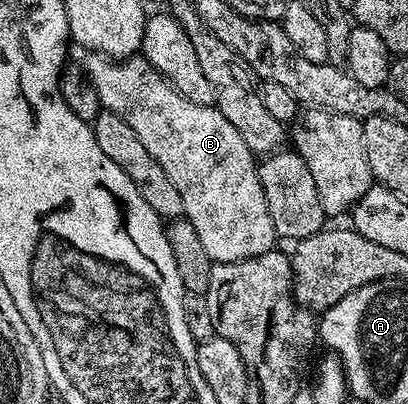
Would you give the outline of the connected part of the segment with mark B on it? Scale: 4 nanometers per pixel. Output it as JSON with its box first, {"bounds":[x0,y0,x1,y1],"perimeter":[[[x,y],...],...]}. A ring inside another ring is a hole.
{"bounds":[78,51,278,264],"perimeter":[[[85,51],[83,55],[84,57],[79,57],[78,63],[90,78],[94,90],[98,90],[101,109],[105,112],[118,114],[118,118],[122,118],[126,122],[126,126],[130,126],[130,130],[134,130],[134,134],[138,134],[142,146],[146,146],[146,150],[150,150],[150,155],[154,157],[154,162],[158,162],[158,166],[162,166],[162,170],[166,170],[166,178],[170,178],[170,182],[174,182],[175,188],[178,189],[178,194],[182,194],[184,216],[192,223],[194,230],[198,230],[198,238],[206,249],[208,257],[217,264],[225,264],[226,262],[242,262],[246,258],[254,258],[258,254],[266,254],[273,251],[277,247],[278,237],[274,230],[274,222],[270,218],[270,206],[266,206],[266,194],[262,190],[257,157],[246,146],[246,142],[242,142],[242,134],[238,134],[238,130],[234,130],[234,126],[230,122],[226,122],[224,115],[215,106],[195,104],[187,100],[177,88],[173,88],[165,80],[162,73],[149,66],[143,55],[129,56],[128,59],[122,61],[110,60],[107,56],[103,56],[101,52]]]}

